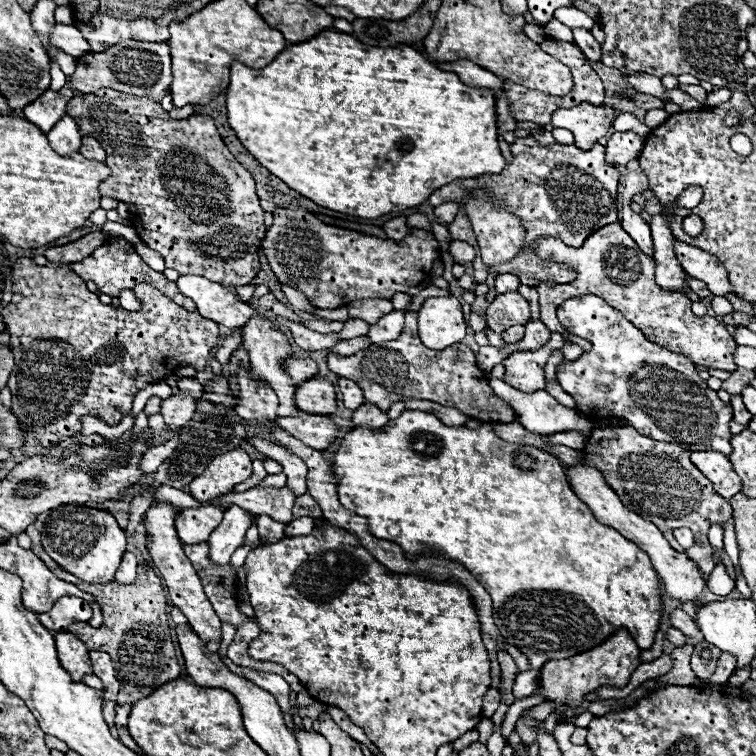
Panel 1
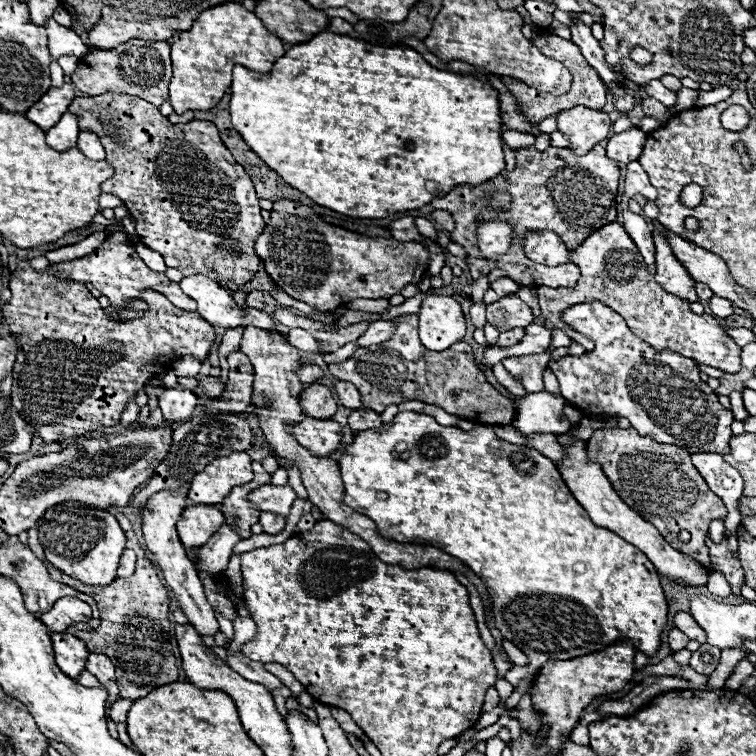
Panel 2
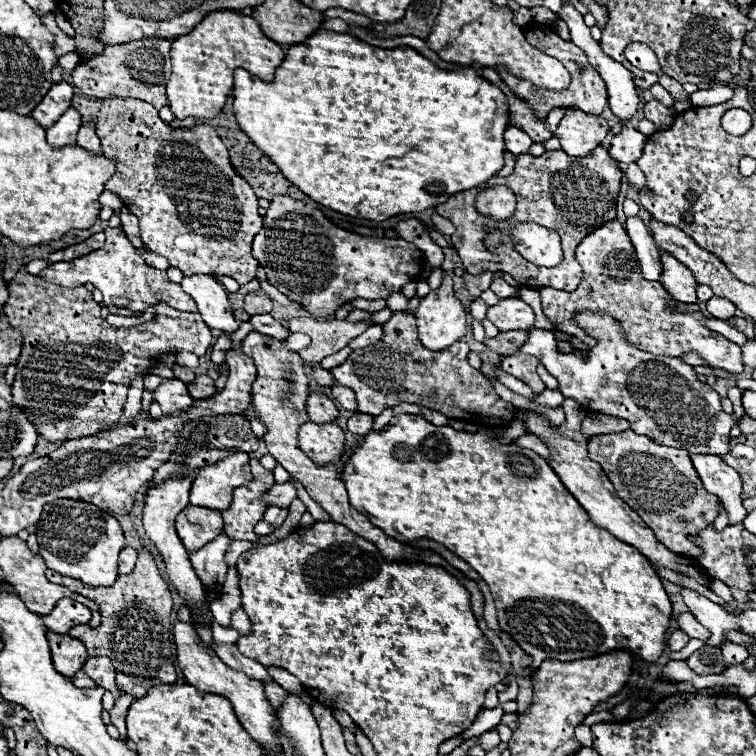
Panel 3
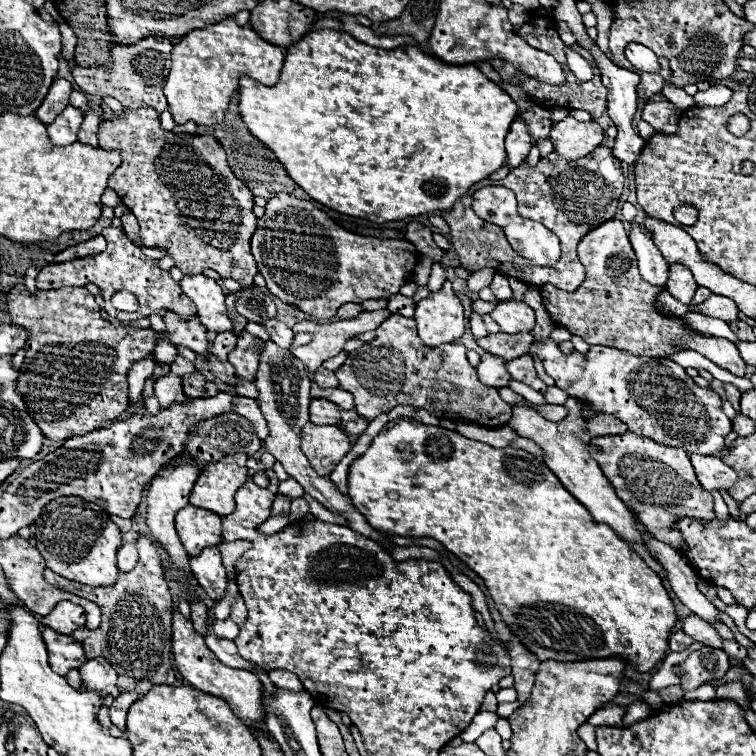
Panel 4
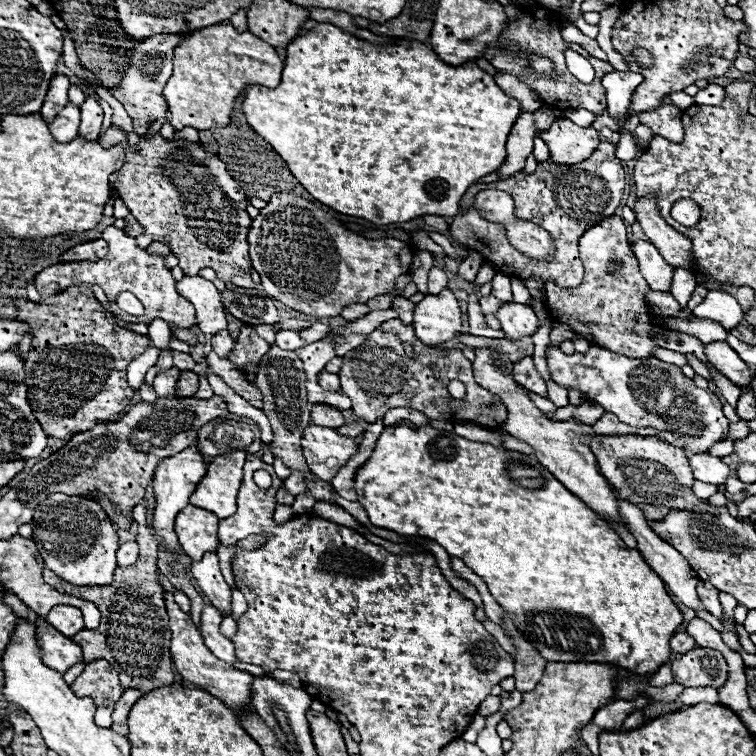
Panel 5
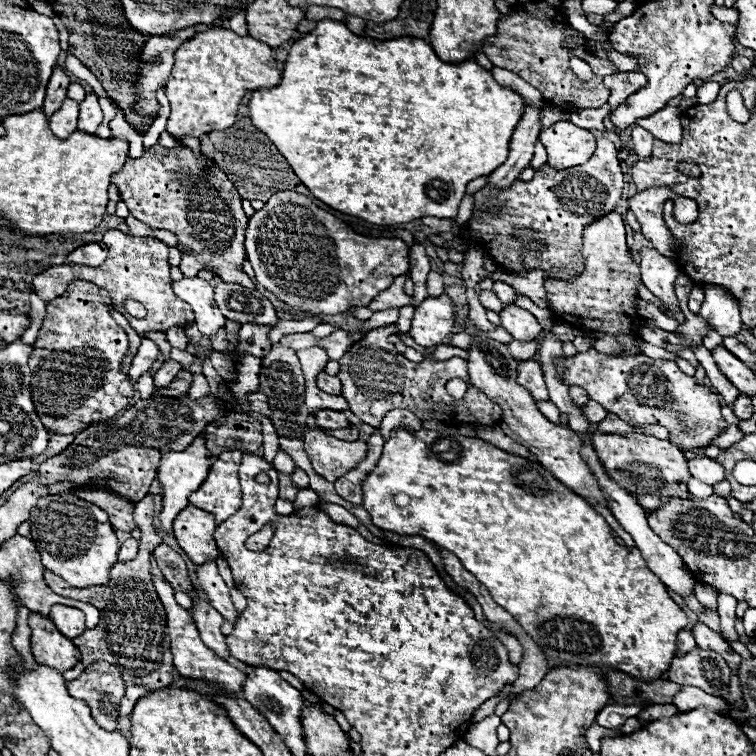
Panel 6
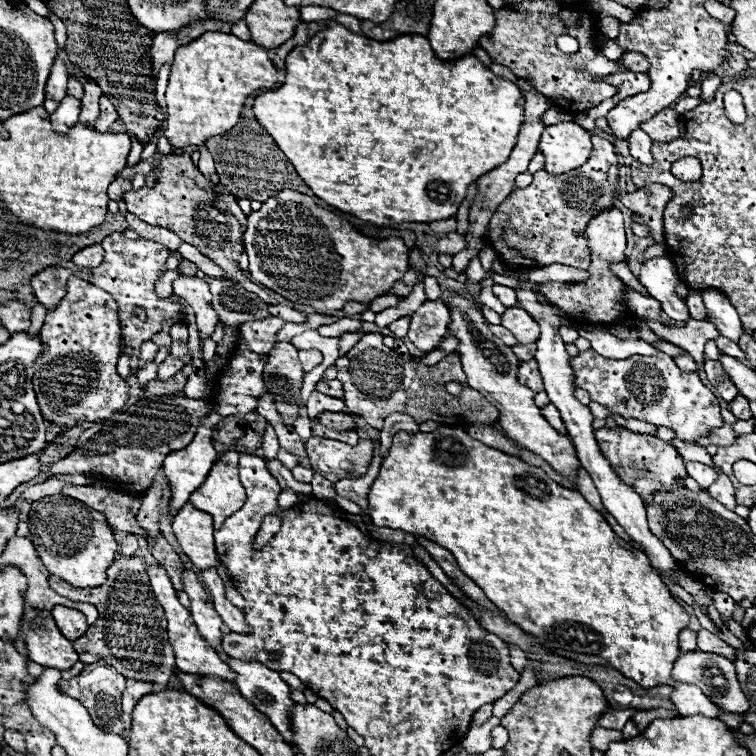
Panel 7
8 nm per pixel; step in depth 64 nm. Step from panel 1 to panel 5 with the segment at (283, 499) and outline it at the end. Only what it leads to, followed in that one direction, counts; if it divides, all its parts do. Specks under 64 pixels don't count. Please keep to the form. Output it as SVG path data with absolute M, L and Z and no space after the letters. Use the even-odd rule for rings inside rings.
M292 474L284 480L284 486L288 488L288 492L292 492L294 496L300 494L302 490L306 490L306 478L302 474Z

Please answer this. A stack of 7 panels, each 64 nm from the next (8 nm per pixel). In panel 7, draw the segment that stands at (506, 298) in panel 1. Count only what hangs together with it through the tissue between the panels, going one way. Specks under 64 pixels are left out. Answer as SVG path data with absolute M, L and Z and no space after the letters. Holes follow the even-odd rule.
M506 308L502 314L502 326L508 328L520 344L532 344L540 336L538 324L522 308Z

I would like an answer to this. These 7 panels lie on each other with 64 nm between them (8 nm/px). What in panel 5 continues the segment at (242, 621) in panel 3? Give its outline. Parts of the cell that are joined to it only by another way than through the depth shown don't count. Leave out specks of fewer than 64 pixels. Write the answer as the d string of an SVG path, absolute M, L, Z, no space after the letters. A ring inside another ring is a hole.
M234 588L234 590L232 590L232 618L234 618L234 620L242 618L247 608L248 605L244 594L242 594L240 590L236 590L236 588Z

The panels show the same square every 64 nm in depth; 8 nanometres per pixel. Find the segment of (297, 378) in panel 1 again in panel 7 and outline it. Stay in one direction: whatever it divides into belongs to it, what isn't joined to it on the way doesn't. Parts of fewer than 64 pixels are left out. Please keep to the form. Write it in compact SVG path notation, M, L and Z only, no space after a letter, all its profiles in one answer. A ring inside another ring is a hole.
M322 380L316 384L316 390L332 398L342 398L342 384L338 380Z

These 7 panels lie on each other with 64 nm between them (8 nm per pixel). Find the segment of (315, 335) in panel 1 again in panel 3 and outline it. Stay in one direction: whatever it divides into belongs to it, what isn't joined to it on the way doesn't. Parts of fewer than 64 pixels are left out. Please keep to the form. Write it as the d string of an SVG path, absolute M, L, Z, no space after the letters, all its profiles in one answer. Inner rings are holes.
M294 332L294 334L290 334L290 338L286 340L286 346L290 346L292 350L306 348L308 344L310 344L310 336L308 336L308 334L302 334L302 332Z

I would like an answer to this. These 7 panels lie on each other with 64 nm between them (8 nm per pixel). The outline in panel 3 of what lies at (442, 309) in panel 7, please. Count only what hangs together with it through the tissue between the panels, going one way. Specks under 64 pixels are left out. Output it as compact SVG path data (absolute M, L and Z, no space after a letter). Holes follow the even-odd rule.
M444 274L438 290L420 300L414 312L420 342L428 350L444 350L466 334L466 312L452 292L452 278Z

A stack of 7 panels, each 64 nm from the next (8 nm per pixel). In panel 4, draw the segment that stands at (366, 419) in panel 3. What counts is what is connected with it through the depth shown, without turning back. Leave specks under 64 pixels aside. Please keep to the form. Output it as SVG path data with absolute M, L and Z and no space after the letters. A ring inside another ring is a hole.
M358 418L358 420L352 420L352 422L344 424L342 430L344 430L346 434L362 434L362 432L366 430L366 426L368 426L368 420L366 420L366 418Z

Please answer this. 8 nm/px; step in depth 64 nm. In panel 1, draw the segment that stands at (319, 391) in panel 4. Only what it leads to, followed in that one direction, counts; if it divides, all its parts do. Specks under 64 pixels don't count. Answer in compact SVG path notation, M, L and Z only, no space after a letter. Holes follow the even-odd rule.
M340 378L338 381L338 390L342 394L342 401L346 408L356 410L358 406L364 404L364 394L358 388L358 384L350 379Z

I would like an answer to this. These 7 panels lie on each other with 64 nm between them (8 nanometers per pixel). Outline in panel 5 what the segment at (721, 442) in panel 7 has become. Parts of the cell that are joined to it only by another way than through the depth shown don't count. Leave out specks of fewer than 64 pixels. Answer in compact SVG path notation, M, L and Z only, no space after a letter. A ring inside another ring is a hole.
M740 420L736 424L730 424L730 430L728 430L728 440L738 440L738 438L744 438L746 434L750 434L748 430L748 422L746 420Z

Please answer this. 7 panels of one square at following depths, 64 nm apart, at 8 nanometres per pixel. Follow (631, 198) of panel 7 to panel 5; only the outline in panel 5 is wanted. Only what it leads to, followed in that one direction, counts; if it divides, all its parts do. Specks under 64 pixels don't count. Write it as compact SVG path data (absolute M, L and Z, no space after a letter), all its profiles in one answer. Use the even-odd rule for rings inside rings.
M654 194L636 198L632 210L636 212L636 220L640 222L644 234L658 248L658 252L666 258L666 262L670 262L672 266L680 266L680 268L696 266L694 258L690 256L692 244L688 242L686 236L680 236L672 226L664 222L656 206Z

